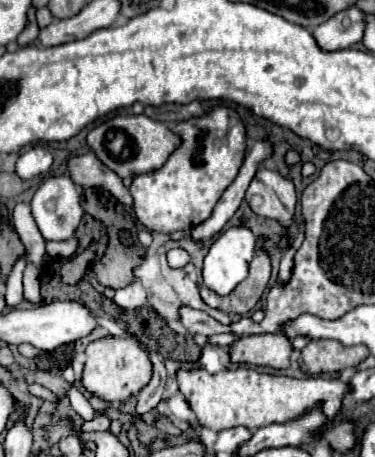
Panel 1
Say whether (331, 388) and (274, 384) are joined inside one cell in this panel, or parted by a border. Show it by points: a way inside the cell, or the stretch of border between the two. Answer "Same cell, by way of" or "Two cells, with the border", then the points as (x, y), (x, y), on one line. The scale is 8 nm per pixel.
Same cell, by way of (303, 387)

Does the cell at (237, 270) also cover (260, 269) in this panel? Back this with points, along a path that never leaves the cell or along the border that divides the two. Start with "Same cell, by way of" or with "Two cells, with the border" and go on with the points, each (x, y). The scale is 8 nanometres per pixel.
Two cells, with the border (204, 286), (222, 297), (232, 293), (248, 277), (250, 265), (255, 255), (255, 248), (258, 245)

